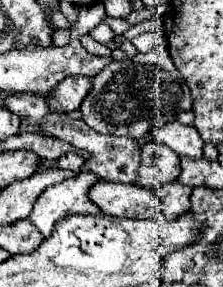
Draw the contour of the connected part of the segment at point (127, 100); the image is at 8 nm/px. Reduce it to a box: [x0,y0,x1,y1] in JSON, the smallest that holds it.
[81,42,191,140]

